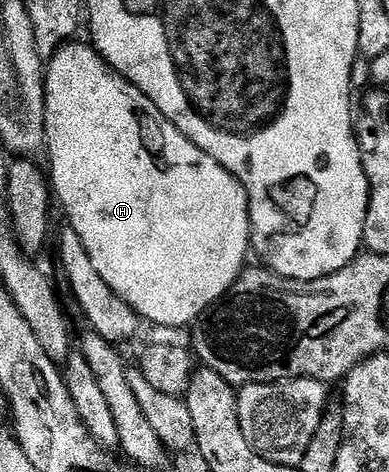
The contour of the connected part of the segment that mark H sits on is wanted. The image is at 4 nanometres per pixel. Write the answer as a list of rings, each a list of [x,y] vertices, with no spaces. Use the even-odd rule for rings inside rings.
[[[66,42],[51,60],[48,61],[47,71],[45,73],[45,148],[49,152],[49,168],[47,164],[47,176],[51,181],[51,192],[61,203],[61,208],[65,211],[68,227],[75,230],[75,234],[79,234],[79,242],[83,242],[87,255],[91,257],[91,262],[95,265],[95,270],[99,274],[99,278],[103,278],[103,282],[107,282],[107,286],[111,286],[111,290],[115,290],[115,294],[119,294],[119,298],[127,301],[137,312],[138,317],[142,321],[150,320],[153,324],[158,324],[161,328],[185,328],[197,323],[201,319],[201,315],[212,308],[217,301],[222,300],[231,290],[231,286],[241,277],[242,272],[247,267],[245,259],[251,256],[251,229],[249,226],[249,195],[243,190],[243,186],[234,178],[229,171],[223,166],[219,166],[219,162],[215,162],[215,158],[211,158],[207,154],[203,154],[203,150],[199,150],[199,146],[195,146],[195,142],[191,142],[191,138],[187,138],[180,130],[178,130],[170,120],[159,110],[159,106],[155,106],[155,102],[151,102],[151,98],[147,98],[147,94],[143,94],[143,90],[139,90],[134,86],[126,76],[121,76],[113,69],[104,58],[98,54],[97,49],[88,43],[77,44],[78,42]]]

